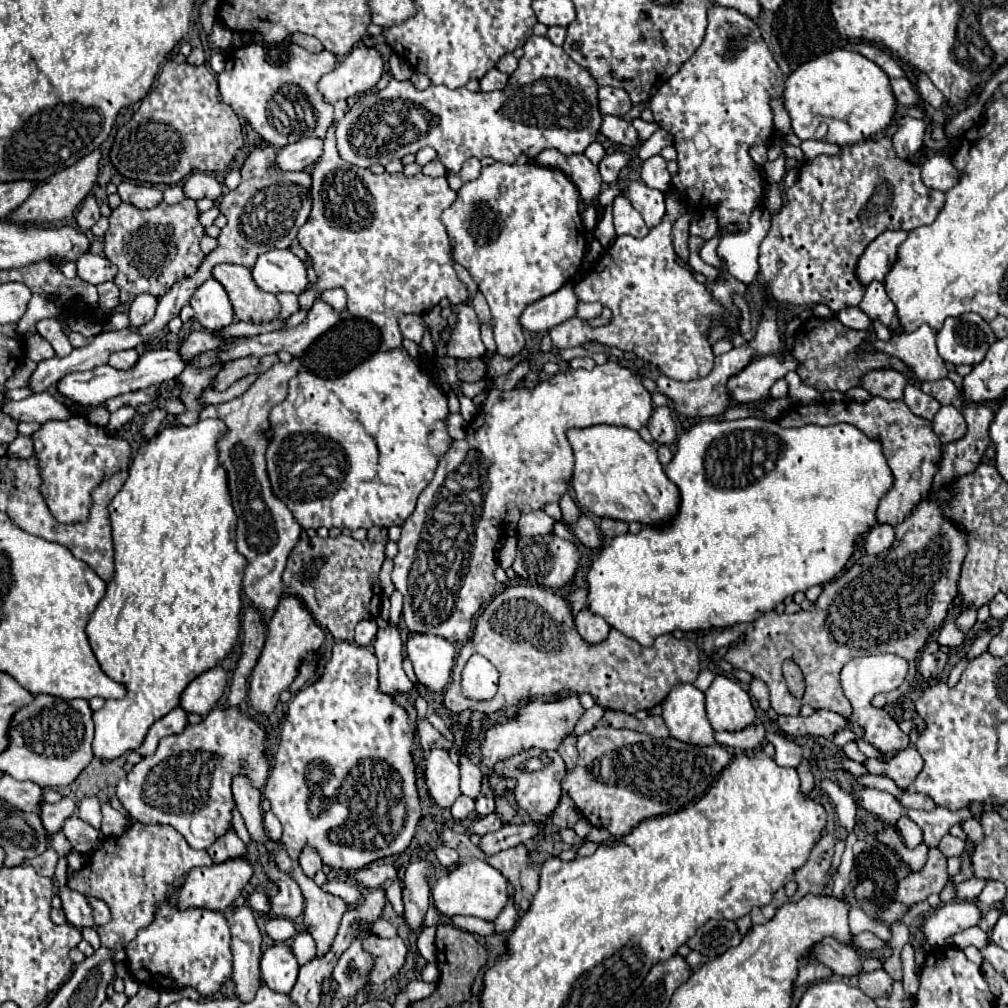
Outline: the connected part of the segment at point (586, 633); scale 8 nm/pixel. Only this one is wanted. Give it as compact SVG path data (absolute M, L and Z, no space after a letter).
M581 609L575 615L575 627L579 631L579 635L589 641L589 643L599 643L607 637L609 633L609 625L601 615L591 613L589 609Z

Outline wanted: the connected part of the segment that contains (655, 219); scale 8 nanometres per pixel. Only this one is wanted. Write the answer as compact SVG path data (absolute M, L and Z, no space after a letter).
M633 181L627 187L627 197L633 203L633 207L643 215L645 225L649 229L657 227L665 217L665 195L659 189L651 189Z

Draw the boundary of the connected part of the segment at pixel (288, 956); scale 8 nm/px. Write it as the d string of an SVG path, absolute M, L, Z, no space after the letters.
M279 943L263 951L261 977L271 989L279 993L291 993L297 971L299 971L299 963L289 945Z

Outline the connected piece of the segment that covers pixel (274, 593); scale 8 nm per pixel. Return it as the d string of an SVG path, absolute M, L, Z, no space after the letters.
M293 359L287 363L275 363L269 371L257 377L257 381L239 397L219 403L219 405L205 405L199 411L199 417L219 417L227 425L227 435L219 439L219 461L227 469L229 475L229 489L233 497L233 507L239 517L237 523L237 551L249 561L243 579L243 591L249 597L249 603L255 605L261 613L265 623L271 619L279 597L283 595L283 569L287 557L299 537L303 535L303 527L297 523L293 513L279 501L271 489L267 465L265 465L265 449L267 439L261 435L269 429L269 411L287 397L287 383L291 377L297 375L301 363Z

